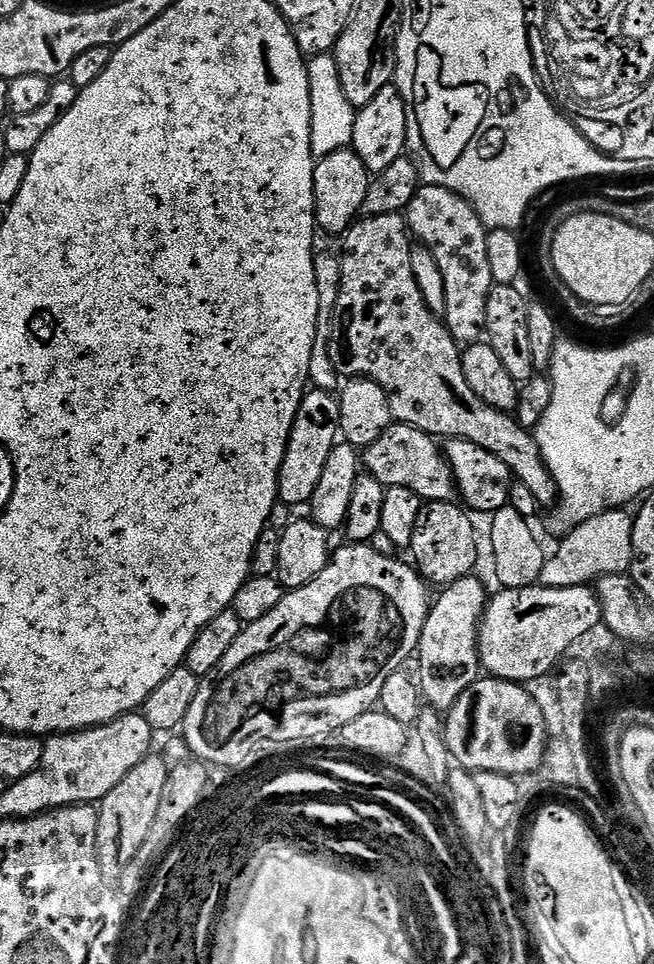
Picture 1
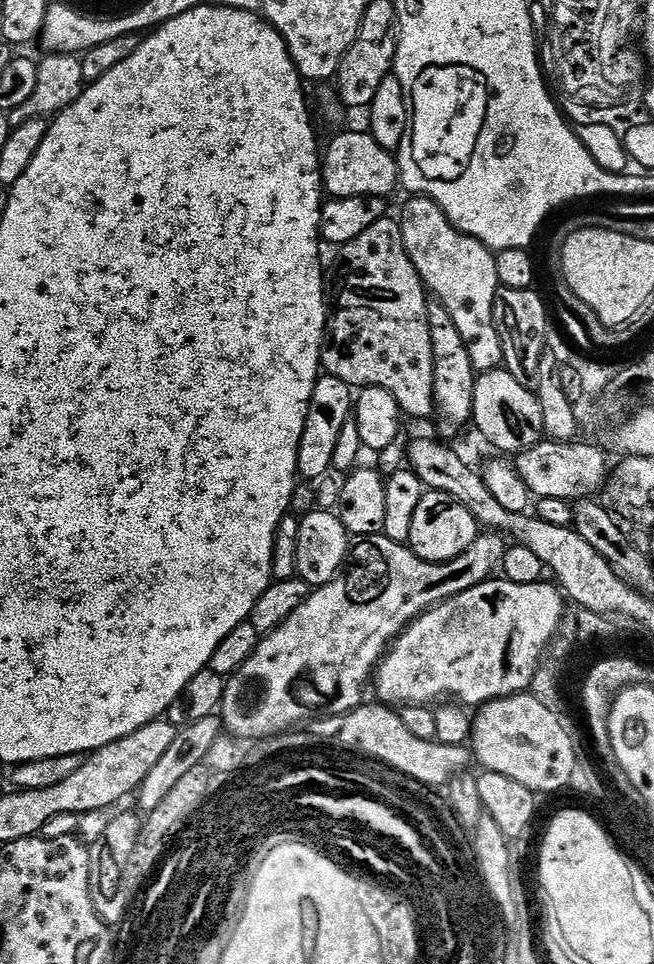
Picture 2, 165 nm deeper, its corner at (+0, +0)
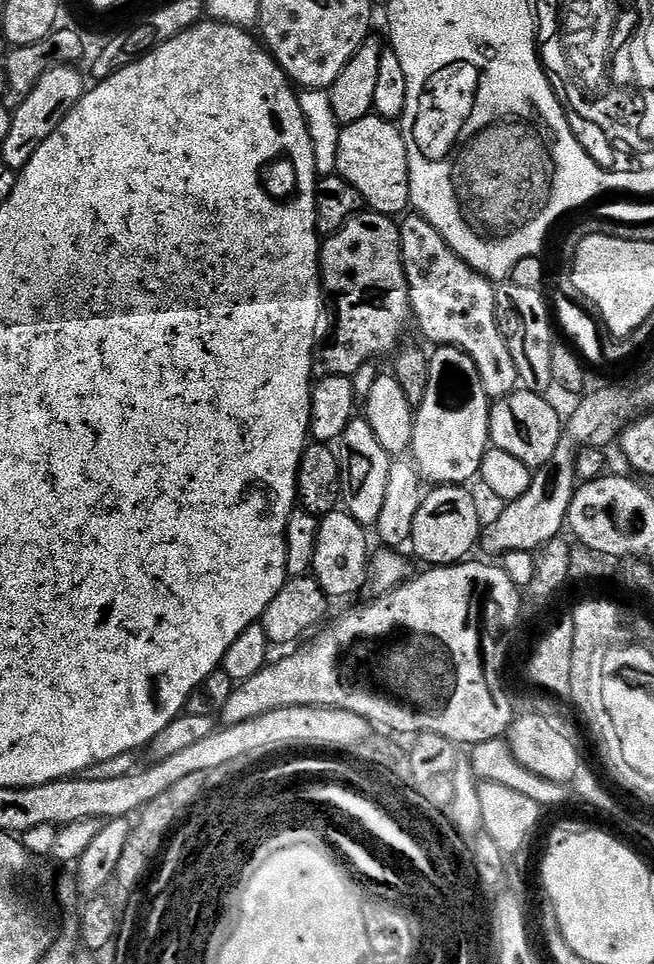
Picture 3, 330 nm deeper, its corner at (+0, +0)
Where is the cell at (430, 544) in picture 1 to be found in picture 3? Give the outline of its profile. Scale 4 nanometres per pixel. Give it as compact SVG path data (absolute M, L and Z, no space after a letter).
M436 486L431 489L425 495L424 501L422 502L422 506L418 510L418 518L414 518L414 530L412 531L412 538L410 541L410 548L413 548L414 551L416 551L416 556L420 560L425 560L425 565L428 566L447 566L449 564L459 564L461 562L467 561L469 559L468 556L472 552L472 547L475 546L475 544L478 544L478 541L481 539L482 536L482 524L480 528L480 508L478 505L476 505L476 500L474 497L471 496L470 493L468 493L469 489L464 486Z

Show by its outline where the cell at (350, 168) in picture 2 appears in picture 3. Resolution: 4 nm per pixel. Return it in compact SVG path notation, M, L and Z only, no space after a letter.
M373 114L343 125L338 138L336 171L343 180L350 182L350 186L354 186L354 190L358 190L371 211L393 218L409 211L412 195L408 151L404 133L393 121Z

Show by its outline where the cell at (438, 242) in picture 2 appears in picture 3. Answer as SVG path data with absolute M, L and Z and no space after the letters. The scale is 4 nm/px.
M408 214L399 221L399 225L402 262L415 327L416 324L420 327L421 334L432 346L457 348L470 354L470 358L474 358L474 366L478 366L489 401L501 400L517 391L520 384L518 366L514 366L510 346L506 346L506 338L496 317L497 285L458 258L426 217Z

